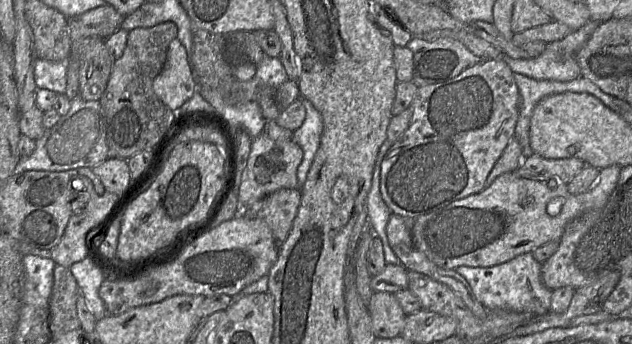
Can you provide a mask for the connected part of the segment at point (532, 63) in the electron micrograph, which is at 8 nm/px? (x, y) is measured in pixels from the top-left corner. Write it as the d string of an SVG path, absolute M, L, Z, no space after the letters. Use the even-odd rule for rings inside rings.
M589 21L564 39L547 44L537 57L514 59L504 54L503 59L512 67L514 73L532 79L560 82L575 80L581 75L575 55L589 40L598 25L597 22Z

